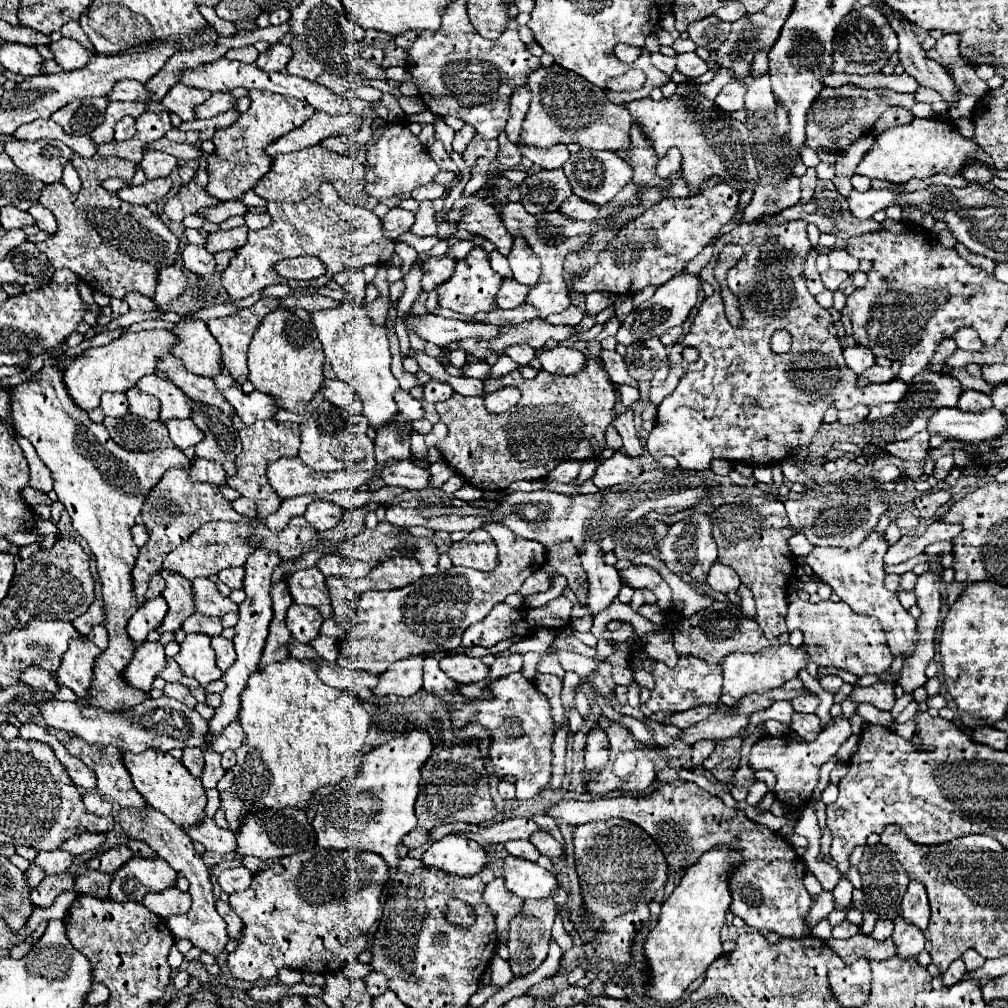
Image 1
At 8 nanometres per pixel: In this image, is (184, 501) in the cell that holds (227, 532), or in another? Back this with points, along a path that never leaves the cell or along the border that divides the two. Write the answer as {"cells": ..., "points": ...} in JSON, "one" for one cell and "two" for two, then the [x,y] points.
{"cells":"two","points":[[162,570],[163,559],[181,543],[184,543],[191,536],[191,533],[197,531],[201,525],[209,521],[244,522]]}

